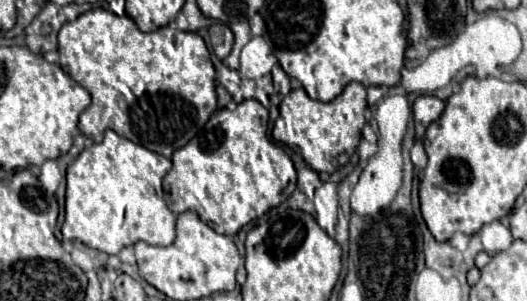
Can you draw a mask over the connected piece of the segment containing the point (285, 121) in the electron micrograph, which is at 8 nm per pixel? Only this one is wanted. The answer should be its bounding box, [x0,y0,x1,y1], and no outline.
[271,82,367,172]

